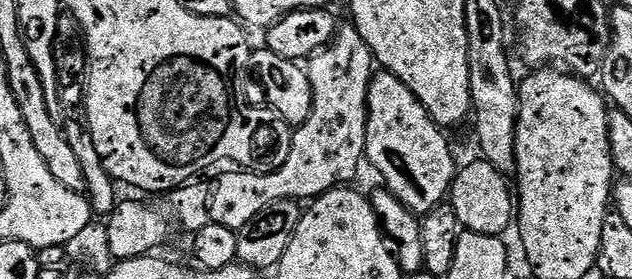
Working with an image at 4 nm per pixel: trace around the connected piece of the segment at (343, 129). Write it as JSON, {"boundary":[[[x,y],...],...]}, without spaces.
{"boundary":[[[346,25],[334,36],[333,43],[323,47],[308,60],[310,84],[314,90],[314,108],[301,125],[306,143],[294,143],[288,161],[275,171],[259,173],[254,169],[226,169],[211,183],[192,181],[157,196],[154,201],[121,201],[107,220],[113,258],[135,259],[153,252],[170,235],[184,227],[197,233],[210,224],[224,225],[239,231],[268,205],[281,199],[313,201],[339,184],[346,185],[358,175],[358,166],[366,159],[366,126],[370,81],[376,74],[376,60],[364,37],[353,25]]]}

